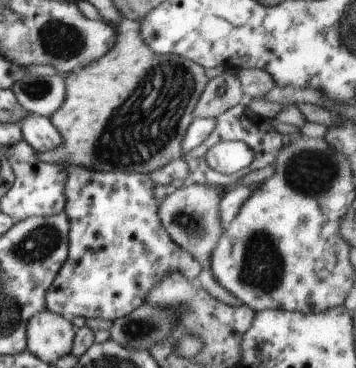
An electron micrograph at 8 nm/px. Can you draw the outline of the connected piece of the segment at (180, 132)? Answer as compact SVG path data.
M123 19L115 30L116 45L105 56L65 75L64 103L50 117L63 142L57 148L40 152L40 162L93 169L93 172L148 174L182 156L181 140L194 120L194 108L209 82L204 68L175 55L155 54L139 38L138 21Z

